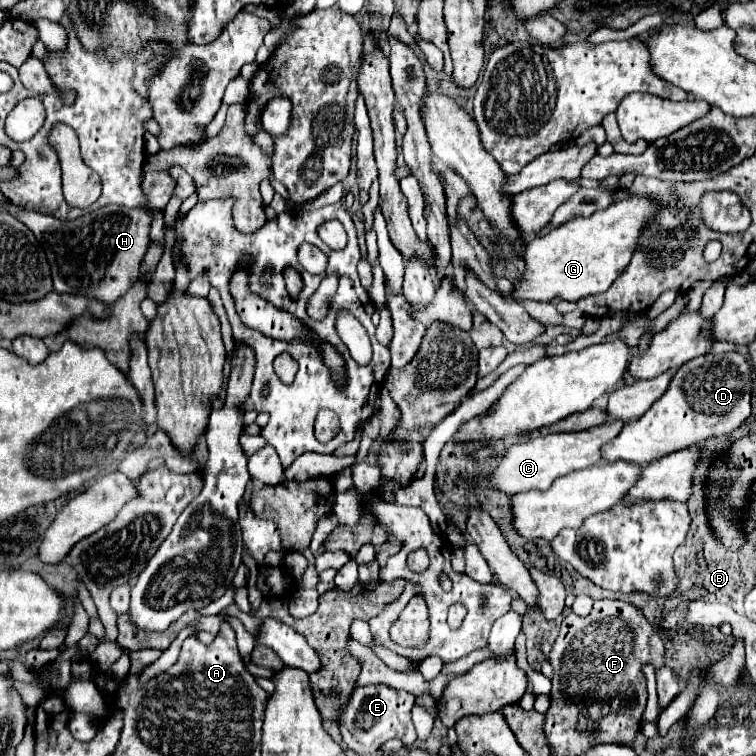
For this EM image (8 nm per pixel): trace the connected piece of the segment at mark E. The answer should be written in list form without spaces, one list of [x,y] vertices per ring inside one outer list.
[[[388,685],[356,687],[350,705],[342,715],[342,723],[340,723],[342,739],[352,751],[360,755],[372,755],[388,739],[400,739],[404,747],[410,749],[416,741],[416,731],[410,717],[412,707],[414,707],[414,695],[408,691],[396,691]]]

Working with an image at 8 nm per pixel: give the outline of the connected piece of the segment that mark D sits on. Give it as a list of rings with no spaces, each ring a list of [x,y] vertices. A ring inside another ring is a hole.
[[[736,351],[714,353],[714,355],[708,353],[696,359],[690,359],[678,367],[668,389],[660,397],[660,401],[656,401],[656,405],[652,405],[652,409],[648,409],[644,417],[632,423],[626,423],[620,437],[616,437],[614,441],[602,447],[602,457],[606,461],[624,459],[624,461],[634,461],[634,463],[652,463],[660,457],[666,457],[668,453],[704,443],[710,437],[730,435],[752,415],[752,387],[754,387],[754,371],[750,363],[746,361],[746,357],[742,357]]]

